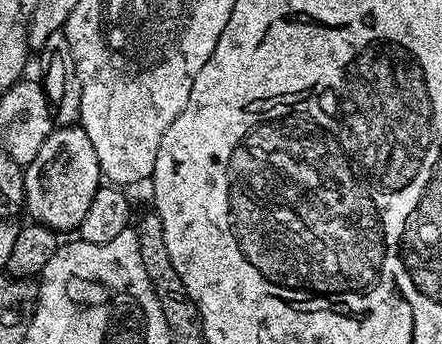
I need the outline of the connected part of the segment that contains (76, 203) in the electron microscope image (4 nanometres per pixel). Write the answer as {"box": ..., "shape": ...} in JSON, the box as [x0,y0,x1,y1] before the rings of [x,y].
{"box":[24,124,103,232],"shape":[[[80,124],[54,128],[47,140],[43,140],[43,148],[39,148],[35,160],[24,167],[24,172],[28,217],[58,232],[76,231],[80,227],[95,192],[103,184],[99,156],[95,156],[95,147]]]}

